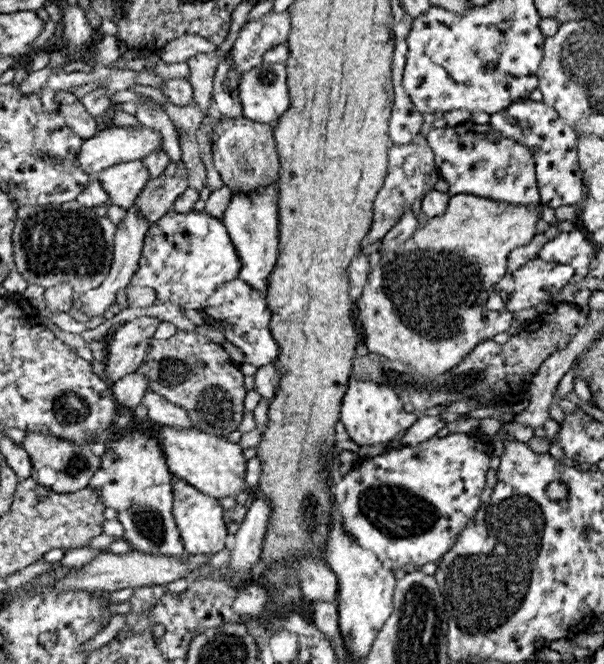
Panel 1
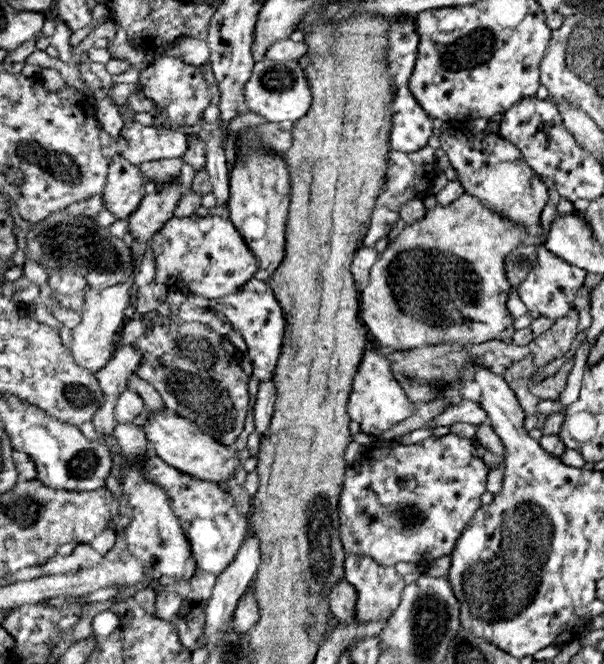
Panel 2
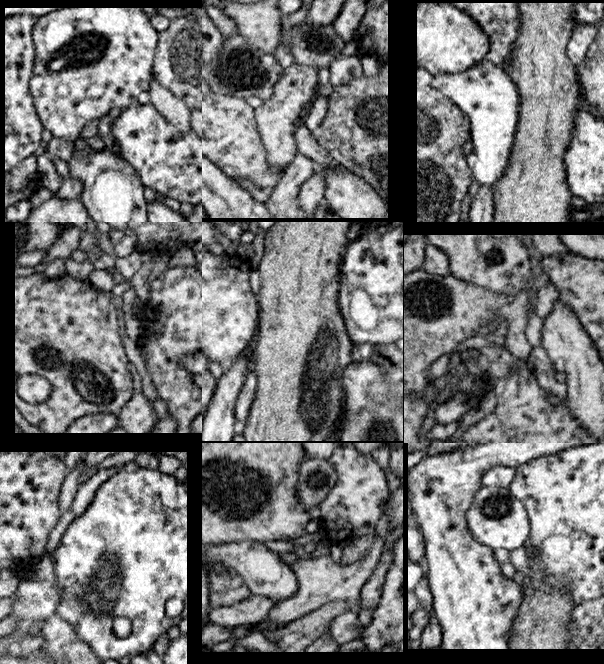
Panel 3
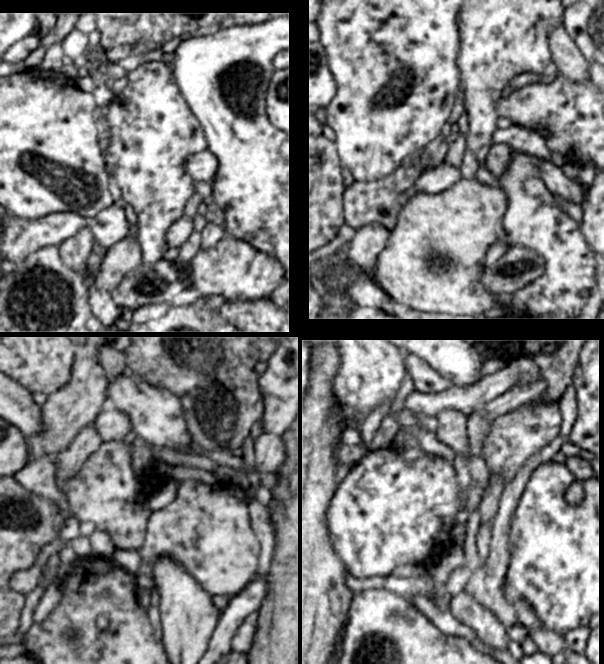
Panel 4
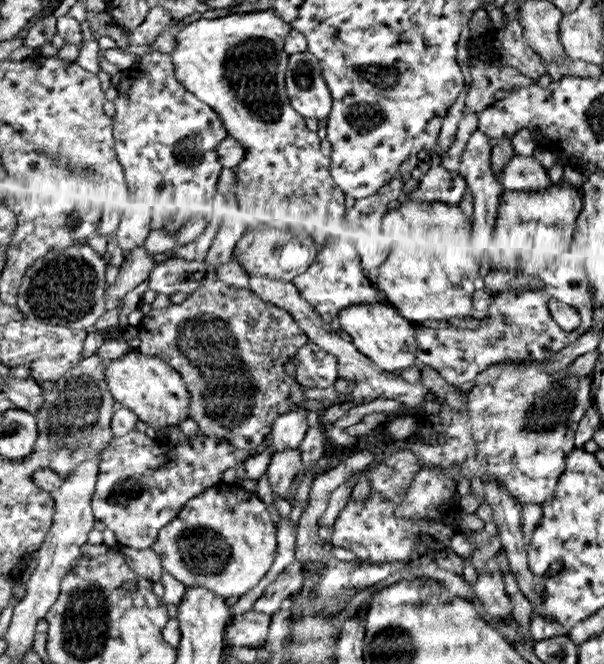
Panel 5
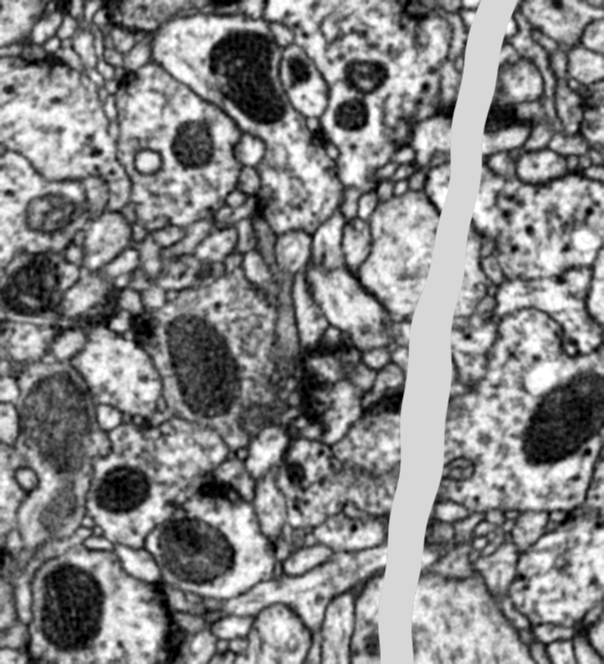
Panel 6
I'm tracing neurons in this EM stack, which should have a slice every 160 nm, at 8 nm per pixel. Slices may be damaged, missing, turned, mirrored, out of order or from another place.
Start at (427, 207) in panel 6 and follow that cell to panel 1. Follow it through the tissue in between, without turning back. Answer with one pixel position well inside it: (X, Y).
(425, 306)

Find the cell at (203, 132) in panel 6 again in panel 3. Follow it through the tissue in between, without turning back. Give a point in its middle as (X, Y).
(187, 312)

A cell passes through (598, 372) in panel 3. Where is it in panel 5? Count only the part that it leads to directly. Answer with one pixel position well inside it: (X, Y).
(203, 617)

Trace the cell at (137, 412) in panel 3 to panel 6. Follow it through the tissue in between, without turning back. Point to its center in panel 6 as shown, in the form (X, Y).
(109, 237)

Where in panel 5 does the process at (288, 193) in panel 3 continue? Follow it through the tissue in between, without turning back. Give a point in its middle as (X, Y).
(74, 522)

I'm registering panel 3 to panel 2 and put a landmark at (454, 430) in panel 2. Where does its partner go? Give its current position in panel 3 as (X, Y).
(253, 639)

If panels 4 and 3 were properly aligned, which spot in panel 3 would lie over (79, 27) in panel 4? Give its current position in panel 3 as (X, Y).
(107, 226)

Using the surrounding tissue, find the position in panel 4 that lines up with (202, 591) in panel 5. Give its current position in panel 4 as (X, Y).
(191, 594)

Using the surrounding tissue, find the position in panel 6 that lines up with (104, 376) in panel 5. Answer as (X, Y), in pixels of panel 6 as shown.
(81, 373)

